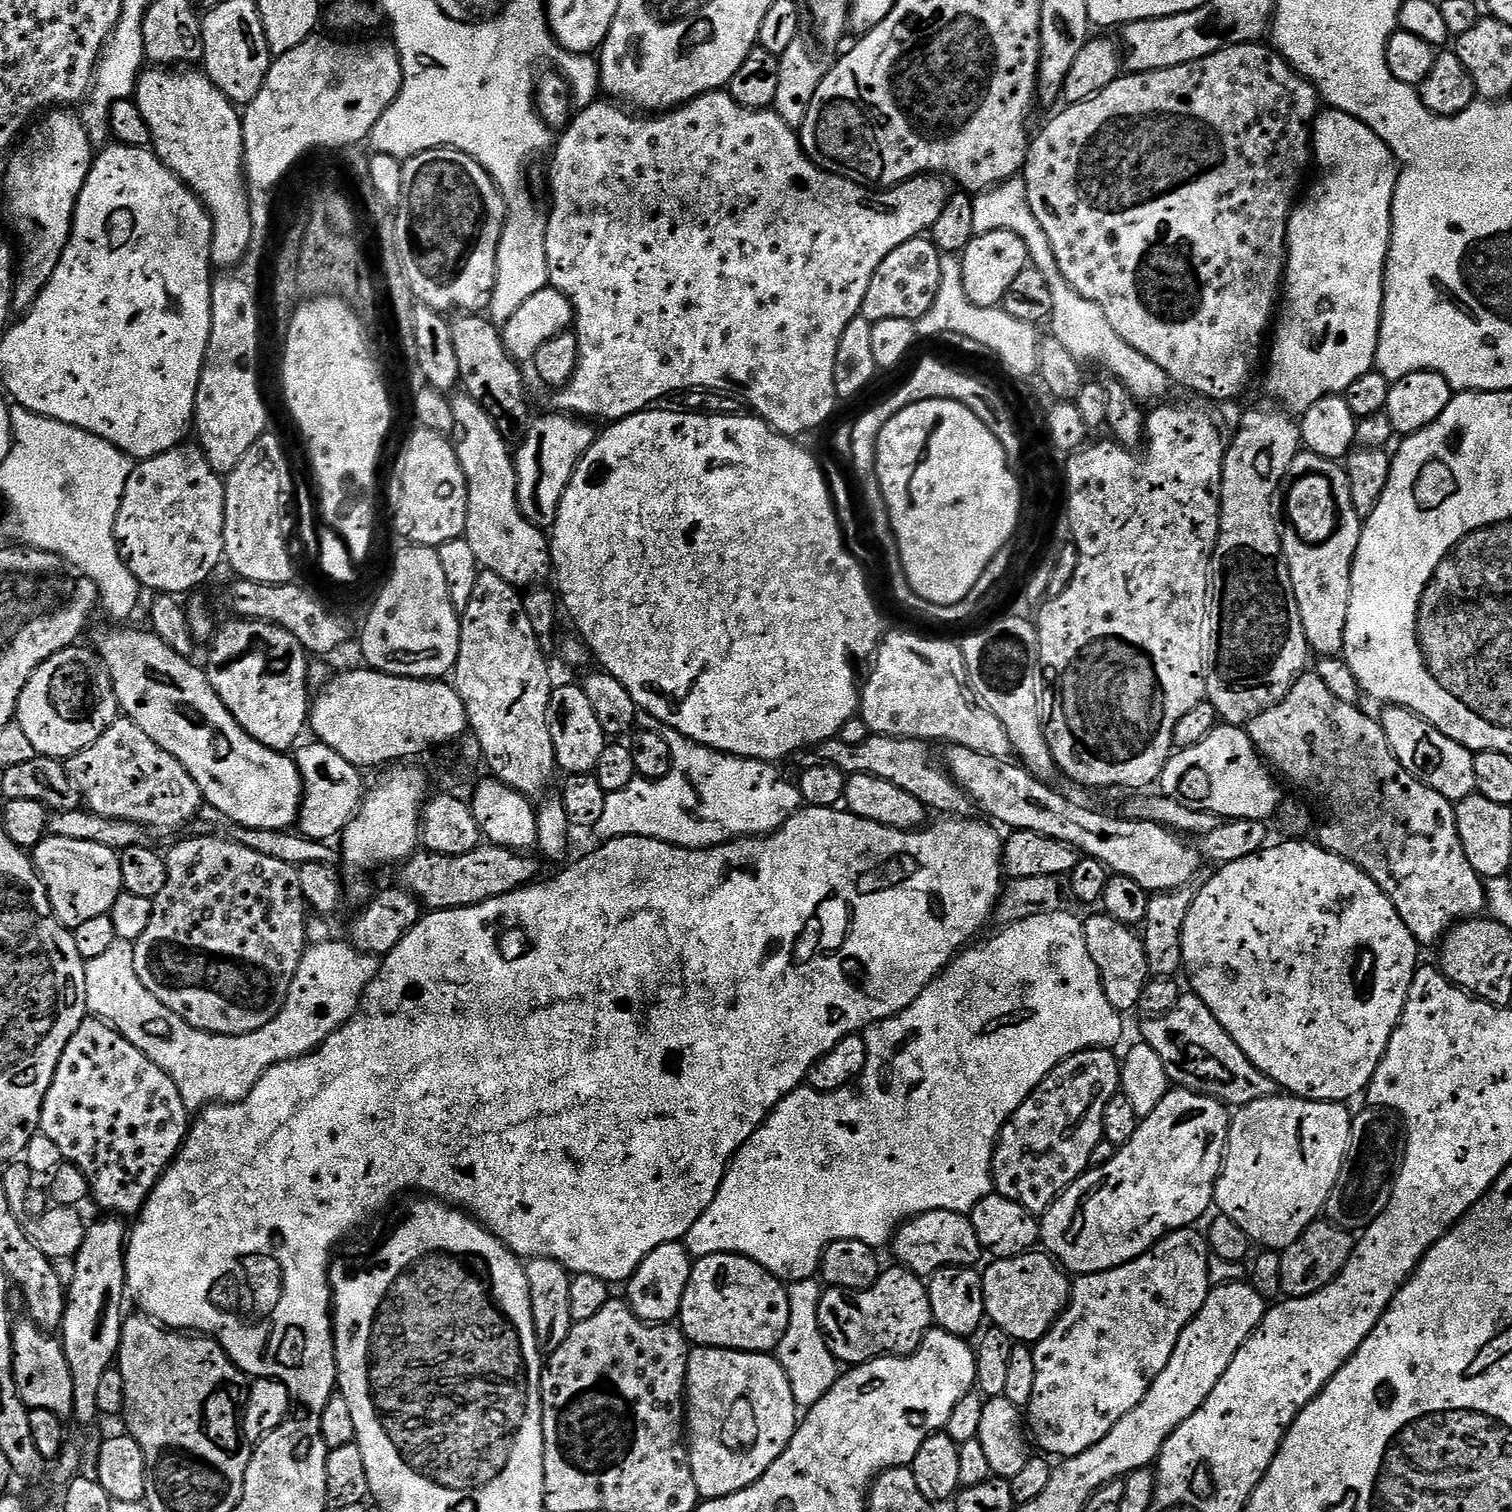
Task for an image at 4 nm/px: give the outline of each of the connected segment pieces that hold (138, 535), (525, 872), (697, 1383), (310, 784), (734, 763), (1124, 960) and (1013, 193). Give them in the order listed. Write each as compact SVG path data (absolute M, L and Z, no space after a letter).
M185 442L178 448L171 448L169 452L158 454L149 460L139 461L133 467L130 478L126 482L126 490L122 494L122 506L118 510L116 519L116 544L120 547L120 558L126 562L126 566L140 579L145 589L153 588L156 594L181 594L196 588L219 564L224 560L224 480L210 466L205 458L204 451L192 442Z
M487 842L481 843L470 854L457 856L420 850L403 862L399 869L399 883L408 892L414 893L425 909L441 912L469 908L533 883L537 879L537 857L533 856Z
M699 1346L689 1351L686 1443L694 1486L703 1499L734 1494L762 1478L788 1448L797 1423L794 1394L775 1355Z
M319 742L297 747L294 759L304 783L304 796L300 800L298 831L311 840L332 842L337 839L356 816L365 800L366 785L361 769L355 768L338 750Z
M637 711L636 728L641 732L662 734L662 738L666 738L672 755L672 769L661 780L637 778L630 782L630 786L608 793L602 818L594 829L601 841L616 840L620 836L641 836L679 848L714 848L717 844L728 844L732 840L767 836L776 832L802 807L799 787L793 781L791 784L790 781L783 780L775 763L716 752L678 734L678 730L670 726L660 724L658 718L646 712Z
M1107 914L1099 915L1084 920L1086 950L1090 950L1094 966L1098 966L1106 1002L1110 1002L1116 1012L1128 1014L1128 1011L1138 1009L1138 998L1142 998L1142 990L1150 978L1144 941L1135 927L1118 922Z
M1023 175L1011 176L975 197L974 230L977 236L990 234L994 230L1010 230L1010 234L1018 234L1018 238L1026 242L1031 267L1037 268L1042 278L1046 278L1046 286L1050 286L1050 298L1054 302L1050 317L1051 335L1056 336L1058 342L1062 342L1062 346L1066 346L1066 350L1070 350L1076 360L1085 365L1097 364L1098 367L1105 368L1109 372L1107 375L1113 380L1120 380L1135 400L1160 402L1167 397L1164 395L1168 392L1170 381L1166 370L1162 370L1162 366L1154 366L1150 358L1138 354L1134 346L1122 342L1122 338L1114 334L1114 326L1106 322L1102 306L1098 306L1098 302L1082 298L1082 294L1078 294L1078 290L1071 288L1066 278L1062 278L1062 270L1058 270L1058 260L1054 258L1050 238L1046 238L1046 230L1042 230L1038 218L1034 218L1034 210L1030 210Z

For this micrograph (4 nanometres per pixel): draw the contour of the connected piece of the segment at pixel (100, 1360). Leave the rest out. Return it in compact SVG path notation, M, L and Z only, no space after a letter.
M108 1214L105 1220L96 1220L87 1225L82 1246L76 1251L71 1263L72 1280L67 1285L68 1305L64 1315L62 1343L66 1362L70 1362L70 1378L74 1378L75 1423L92 1424L98 1420L98 1389L102 1374L106 1374L117 1363L120 1354L122 1326L126 1319L124 1296L126 1297L126 1270L124 1254L130 1228L123 1219Z

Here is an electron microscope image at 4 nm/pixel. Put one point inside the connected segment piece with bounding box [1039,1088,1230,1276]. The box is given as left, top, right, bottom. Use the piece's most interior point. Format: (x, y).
(1164, 1179)

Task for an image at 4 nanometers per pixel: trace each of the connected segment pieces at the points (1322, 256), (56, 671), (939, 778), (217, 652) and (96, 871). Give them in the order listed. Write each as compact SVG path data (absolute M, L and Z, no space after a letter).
M1328 108L1317 115L1316 123L1312 126L1312 155L1318 168L1320 164L1321 170L1324 171L1324 177L1309 190L1305 200L1303 197L1293 207L1292 217L1288 219L1288 258L1284 266L1282 299L1278 304L1278 319L1275 321L1274 331L1270 336L1270 347L1266 352L1268 392L1277 400L1273 401L1281 409L1292 414L1303 414L1322 398L1343 394L1350 382L1355 382L1362 378L1362 374L1373 371L1380 337L1380 315L1384 305L1384 263L1388 260L1388 243L1392 240L1392 199L1398 175L1398 157L1392 153L1390 146L1386 146L1386 142L1382 142L1382 138L1378 138L1378 134L1374 134L1374 130L1366 126L1366 122L1336 108Z
M80 647L67 648L42 662L42 666L34 670L30 682L26 682L18 698L15 723L20 724L23 732L29 736L38 756L49 756L63 762L69 756L86 750L86 746L98 742L104 731L118 719L120 703L116 701L108 667L93 649L91 652L88 648Z
M870 734L866 742L858 742L858 746L849 746L838 738L828 740L819 745L819 759L825 764L832 764L848 776L854 774L870 774L874 778L886 778L886 782L894 782L906 794L914 794L918 802L936 814L948 818L968 818L973 815L972 799L962 791L958 782L948 773L939 759L932 760L928 753L929 741L915 740L909 736L877 736Z
M243 618L229 621L211 637L212 649L206 663L208 680L246 734L270 750L287 753L297 747L296 739L310 724L309 653L282 626Z
M48 834L36 845L31 858L46 886L58 922L69 930L82 926L82 922L90 918L109 915L114 902L124 891L120 852L98 846L98 842L74 842L74 838Z

